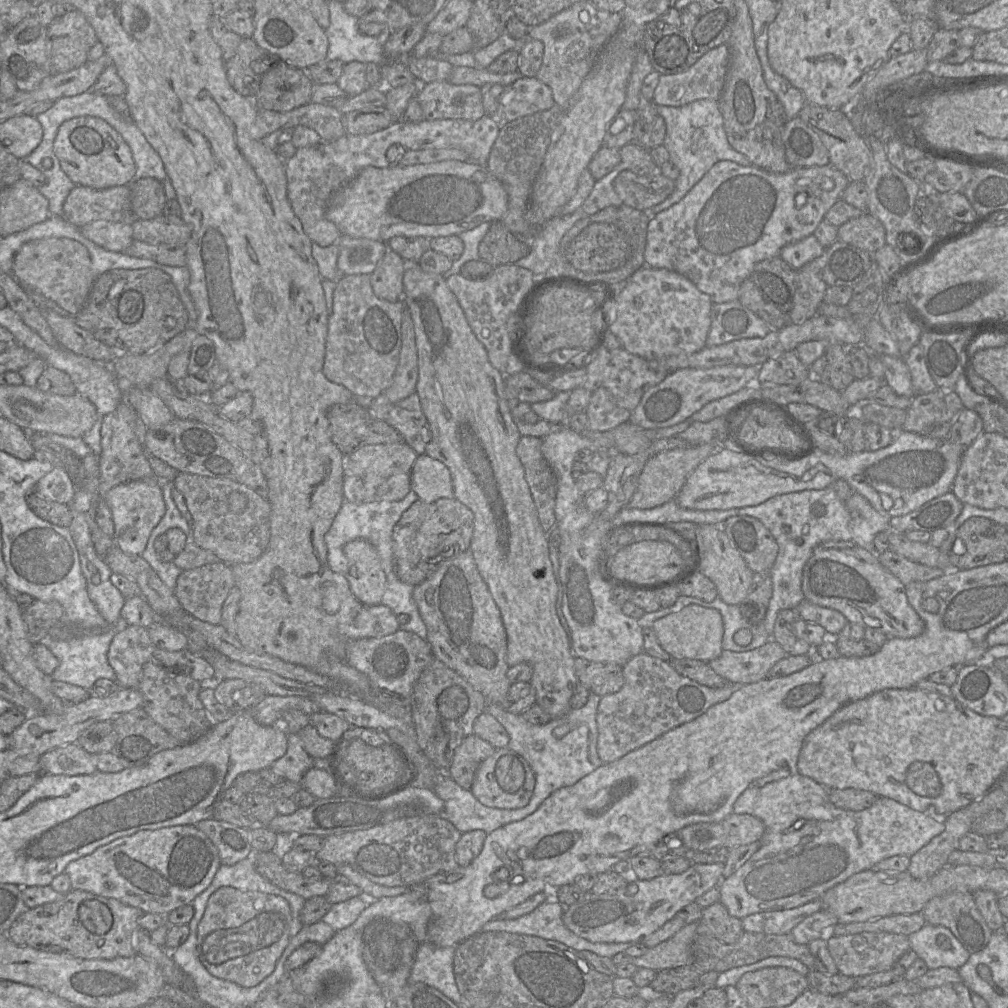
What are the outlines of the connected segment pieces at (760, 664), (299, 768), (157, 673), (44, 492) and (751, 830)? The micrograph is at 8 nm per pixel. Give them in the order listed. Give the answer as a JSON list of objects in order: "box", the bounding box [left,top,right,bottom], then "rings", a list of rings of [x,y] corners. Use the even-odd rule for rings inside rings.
[{"box":[709,638,786,686],"rings":[[[772,638],[764,645],[746,652],[722,651],[709,666],[728,684],[742,686],[765,679],[769,670],[786,656]]]},{"box":[270,733,313,784],"rings":[[[288,733],[287,751],[270,768],[286,781],[301,784],[304,774],[313,767],[313,759],[306,752],[297,734]]]},{"box":[137,661,215,744],"rings":[[[149,661],[143,666],[137,689],[143,696],[144,711],[181,744],[188,744],[203,736],[215,724],[212,724],[198,697],[204,685],[179,673]]]},{"box":[34,465,76,504],"rings":[[[55,465],[34,487],[34,493],[48,501],[70,504],[76,490],[76,480],[66,468]]]},{"box":[676,813,765,851],"rings":[[[731,813],[725,819],[712,823],[696,823],[680,829],[676,835],[681,839],[688,851],[704,851],[716,847],[732,849],[759,841],[765,831],[763,822],[749,814]]]}]

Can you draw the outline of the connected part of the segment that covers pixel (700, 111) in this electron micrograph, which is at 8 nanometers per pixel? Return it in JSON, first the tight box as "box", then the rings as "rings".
{"box":[650,99,751,215],"rings":[[[701,99],[681,107],[657,105],[656,109],[658,115],[666,123],[666,136],[663,145],[669,152],[670,162],[678,167],[680,174],[675,181],[673,193],[663,202],[650,208],[651,215],[656,215],[682,200],[717,162],[729,160],[741,166],[751,165],[745,155],[736,151],[729,144],[718,101]]]}

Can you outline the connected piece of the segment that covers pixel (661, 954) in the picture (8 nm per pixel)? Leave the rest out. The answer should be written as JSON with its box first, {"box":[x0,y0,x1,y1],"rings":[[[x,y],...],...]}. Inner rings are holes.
{"box":[630,923,697,971],"rings":[[[697,923],[686,924],[668,940],[648,949],[644,955],[632,957],[630,964],[654,971],[690,964],[692,962],[692,943],[696,929]]]}

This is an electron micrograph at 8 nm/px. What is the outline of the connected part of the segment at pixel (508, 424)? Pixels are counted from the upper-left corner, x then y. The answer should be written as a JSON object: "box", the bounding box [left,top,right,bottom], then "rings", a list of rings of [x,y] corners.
{"box":[402,262,579,719],"rings":[[[408,262],[403,275],[403,287],[404,291],[402,300],[409,310],[413,321],[418,355],[418,380],[416,384],[416,393],[420,398],[422,411],[428,420],[430,428],[430,441],[426,446],[425,453],[447,466],[452,477],[454,497],[466,505],[474,514],[474,531],[470,551],[473,555],[477,569],[484,582],[487,584],[489,592],[491,593],[501,614],[507,636],[507,664],[509,667],[521,662],[530,664],[533,668],[533,675],[530,683],[536,691],[536,704],[548,713],[552,719],[563,717],[572,710],[570,700],[577,685],[579,684],[575,672],[575,655],[557,615],[556,601],[558,588],[549,557],[549,537],[548,533],[545,533],[541,527],[538,512],[525,478],[524,467],[516,453],[516,447],[522,435],[518,430],[506,399],[504,375],[490,363],[485,346],[473,333],[456,296],[447,285],[447,279],[445,279],[442,275],[423,271],[418,262]]]}

